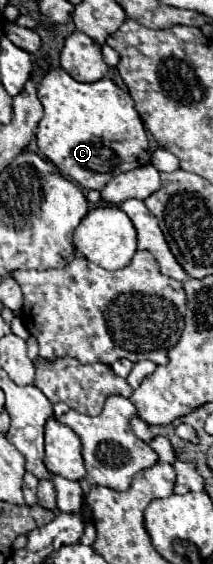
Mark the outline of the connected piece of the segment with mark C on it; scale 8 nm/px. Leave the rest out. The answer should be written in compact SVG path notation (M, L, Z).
M58 67L40 81L38 99L44 105L44 117L36 131L38 147L62 175L68 175L82 187L100 191L116 173L126 173L152 161L148 135L134 101L112 79L80 83Z

